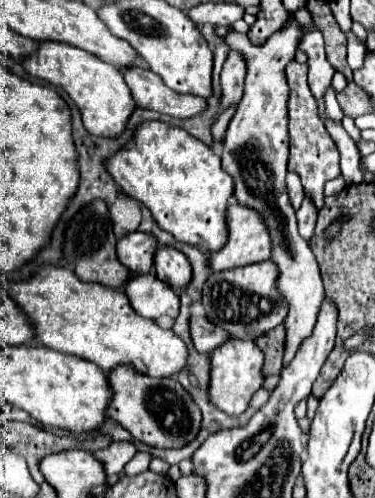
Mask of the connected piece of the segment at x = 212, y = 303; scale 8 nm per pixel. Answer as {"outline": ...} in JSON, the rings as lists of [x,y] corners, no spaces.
{"outline":[[[273,260],[213,272],[203,286],[203,306],[207,318],[231,334],[231,338],[255,340],[285,322],[289,304],[277,290],[279,268]]]}

